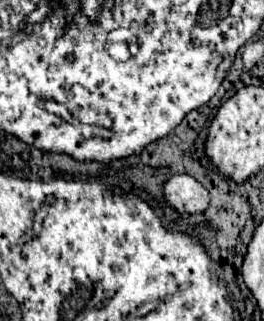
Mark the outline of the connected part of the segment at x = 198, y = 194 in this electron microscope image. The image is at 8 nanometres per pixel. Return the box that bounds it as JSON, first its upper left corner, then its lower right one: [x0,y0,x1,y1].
[163,173,209,215]

